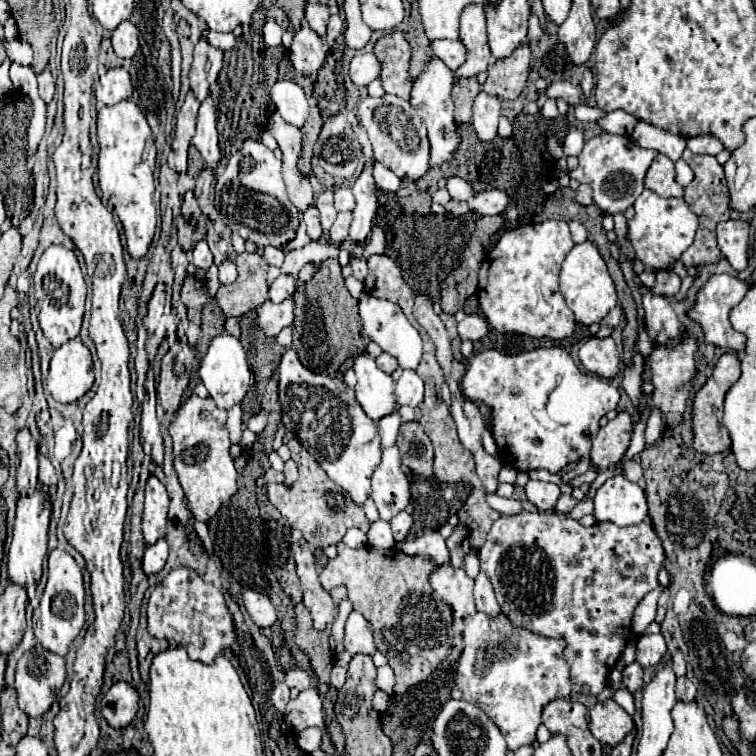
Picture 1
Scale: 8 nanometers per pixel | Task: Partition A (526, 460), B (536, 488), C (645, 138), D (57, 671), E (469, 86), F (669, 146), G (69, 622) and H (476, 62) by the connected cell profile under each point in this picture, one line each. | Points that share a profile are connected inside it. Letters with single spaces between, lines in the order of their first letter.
A
B
C F
D
E
G
H

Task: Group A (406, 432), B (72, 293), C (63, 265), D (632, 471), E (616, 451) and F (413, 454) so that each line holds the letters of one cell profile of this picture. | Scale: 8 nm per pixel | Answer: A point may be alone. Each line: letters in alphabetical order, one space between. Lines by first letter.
A F
B C
D
E

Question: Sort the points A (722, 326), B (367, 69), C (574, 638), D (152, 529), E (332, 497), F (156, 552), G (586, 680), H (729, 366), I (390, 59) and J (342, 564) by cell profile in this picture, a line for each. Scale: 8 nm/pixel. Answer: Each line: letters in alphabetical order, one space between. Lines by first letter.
A
B
C G
D
E
F
H
I
J

